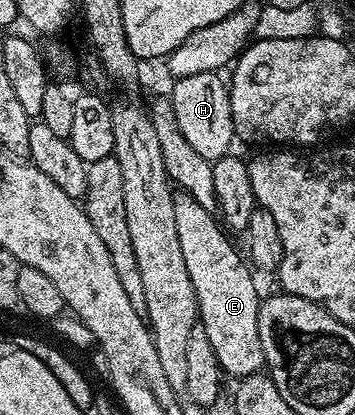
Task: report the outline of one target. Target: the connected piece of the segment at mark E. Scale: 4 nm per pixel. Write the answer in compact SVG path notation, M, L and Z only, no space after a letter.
M182 191L176 192L173 216L177 223L181 255L185 258L185 271L189 271L189 279L199 304L197 321L213 347L213 355L217 355L219 368L228 378L255 376L264 368L264 364L257 327L261 292L255 286L256 274L252 266L245 260L244 254L242 257L235 250L234 243L230 241L232 238L225 232L216 214L201 207L197 199Z

